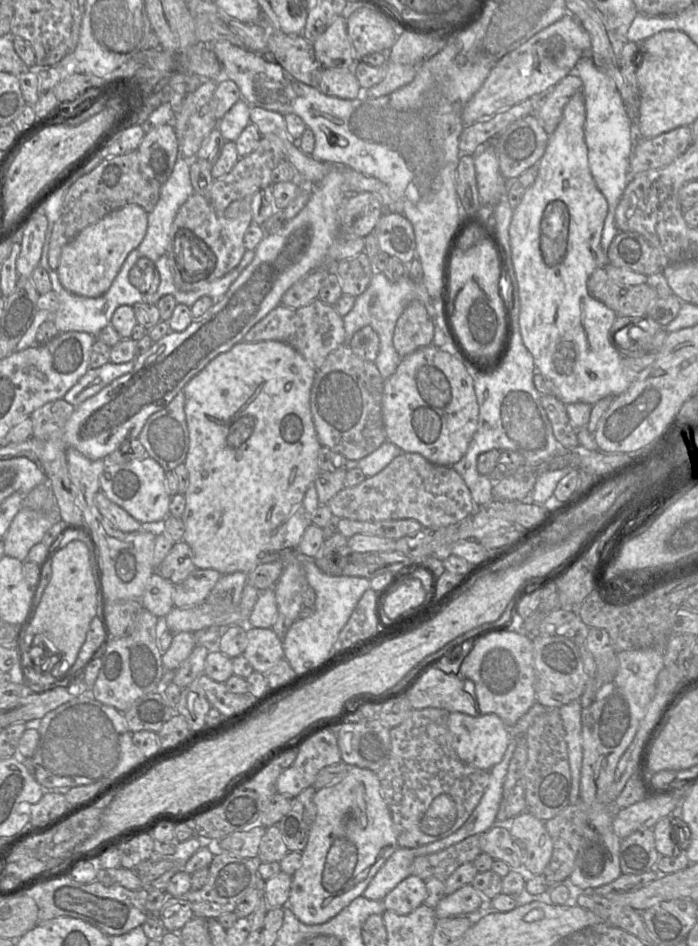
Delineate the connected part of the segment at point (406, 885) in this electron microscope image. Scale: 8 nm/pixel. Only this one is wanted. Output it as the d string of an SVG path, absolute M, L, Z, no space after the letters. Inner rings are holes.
M410 875L384 897L383 903L385 910L406 915L422 905L426 897L425 881L417 876Z

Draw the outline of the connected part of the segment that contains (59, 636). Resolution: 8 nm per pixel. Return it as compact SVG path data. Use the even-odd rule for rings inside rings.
M73 540L63 548L57 550L53 556L51 564L51 579L46 586L40 603L36 608L35 616L29 626L28 631L31 633L29 639L36 640L37 645L44 649L44 654L49 654L53 651L56 657L60 657L60 667L73 667L79 650L86 639L86 634L89 629L92 619L99 613L97 605L97 596L92 577L91 558L86 544L82 540Z

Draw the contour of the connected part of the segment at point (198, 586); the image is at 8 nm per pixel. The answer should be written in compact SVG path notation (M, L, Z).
M195 569L174 586L174 607L191 607L204 602L221 574L214 569Z

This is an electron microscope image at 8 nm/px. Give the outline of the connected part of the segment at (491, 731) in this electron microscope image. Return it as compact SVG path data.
M453 712L449 714L448 727L452 736L452 747L459 759L469 766L483 770L490 771L502 760L510 741L510 729L493 713L470 716L462 712Z

